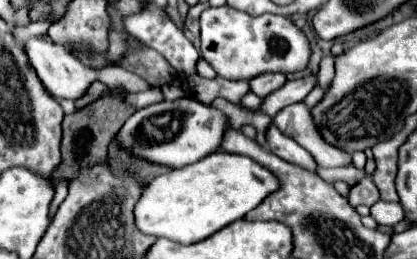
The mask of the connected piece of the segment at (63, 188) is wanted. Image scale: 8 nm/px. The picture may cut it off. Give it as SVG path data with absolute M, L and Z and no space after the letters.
M59 182L59 184L55 188L55 195L50 204L50 217L51 219L54 217L57 212L58 207L63 202L68 194L68 184L65 182Z

